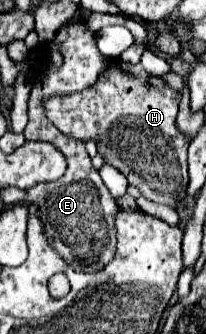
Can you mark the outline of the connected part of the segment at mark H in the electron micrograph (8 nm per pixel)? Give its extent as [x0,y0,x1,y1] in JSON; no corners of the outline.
[44,60,190,210]

